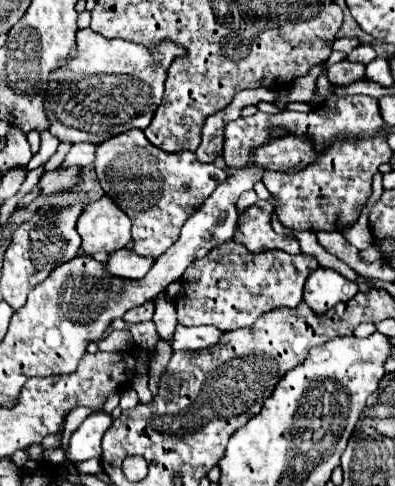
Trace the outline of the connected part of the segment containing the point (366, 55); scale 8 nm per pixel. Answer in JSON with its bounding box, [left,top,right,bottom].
[346,44,376,66]

